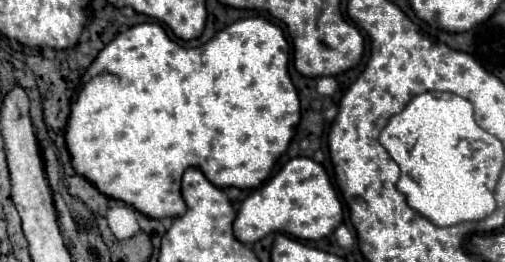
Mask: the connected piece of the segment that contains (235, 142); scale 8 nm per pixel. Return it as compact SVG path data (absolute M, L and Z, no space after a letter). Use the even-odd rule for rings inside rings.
M253 16L245 20L237 20L225 30L221 30L215 38L211 38L207 44L197 46L197 48L185 48L177 42L167 40L167 32L161 24L157 22L143 22L127 32L119 34L111 44L107 44L95 62L89 66L87 74L81 80L81 88L77 96L71 102L71 118L67 122L65 130L65 142L69 148L69 154L73 158L73 168L87 180L91 180L99 192L123 200L125 204L131 204L137 208L141 214L149 218L165 218L165 216L181 216L185 212L185 200L181 196L181 176L189 166L197 166L205 172L205 176L217 186L217 188L255 188L265 182L269 176L275 160L287 150L291 138L293 138L293 128L301 120L301 106L299 106L299 96L293 86L293 80L289 76L289 42L285 38L285 32L281 30L279 24L263 18L263 16Z

